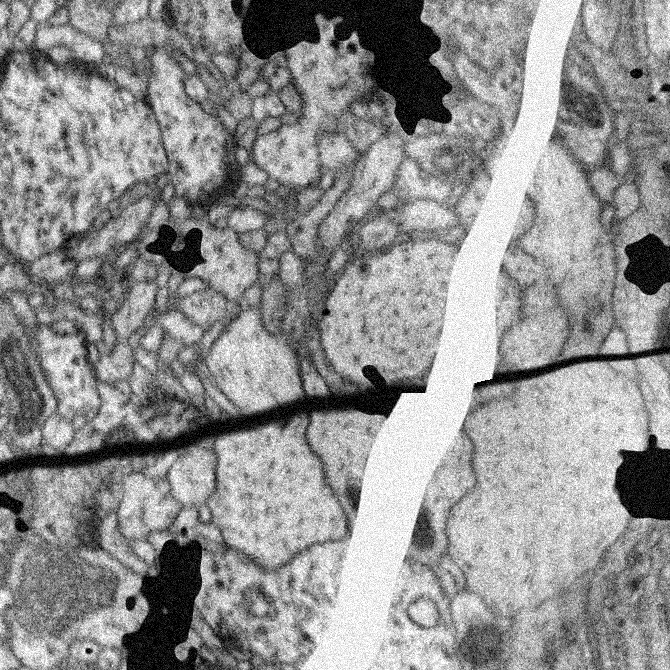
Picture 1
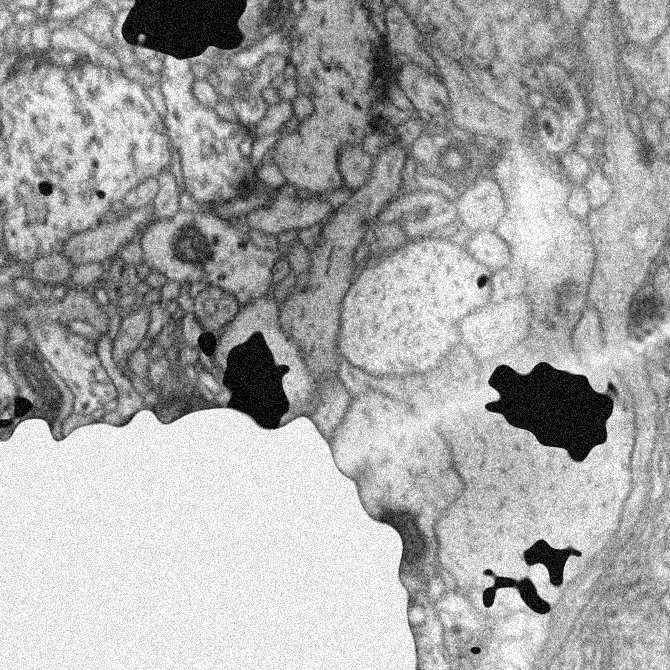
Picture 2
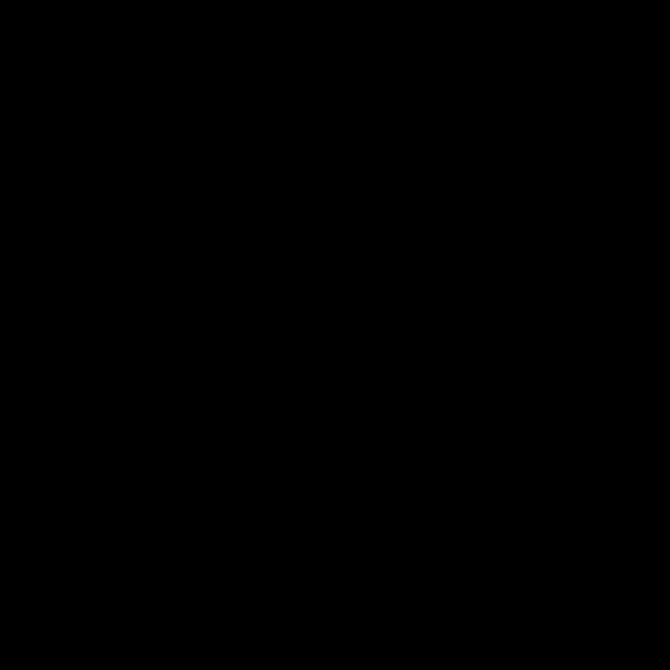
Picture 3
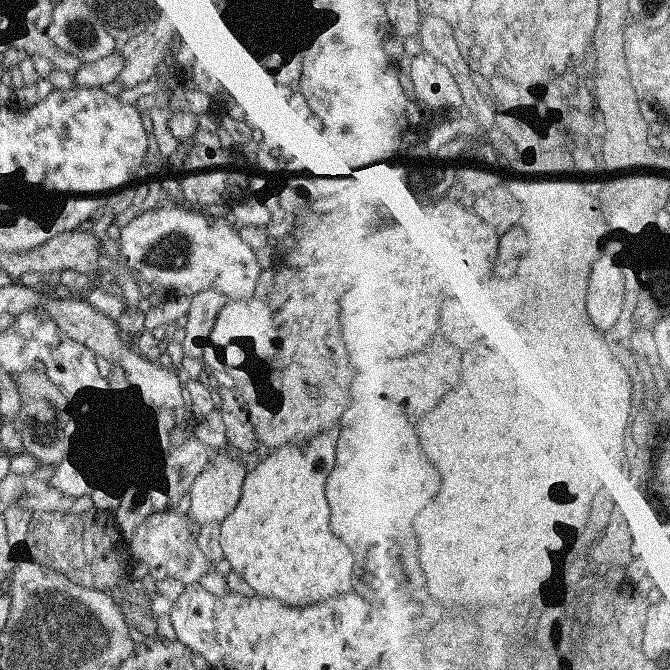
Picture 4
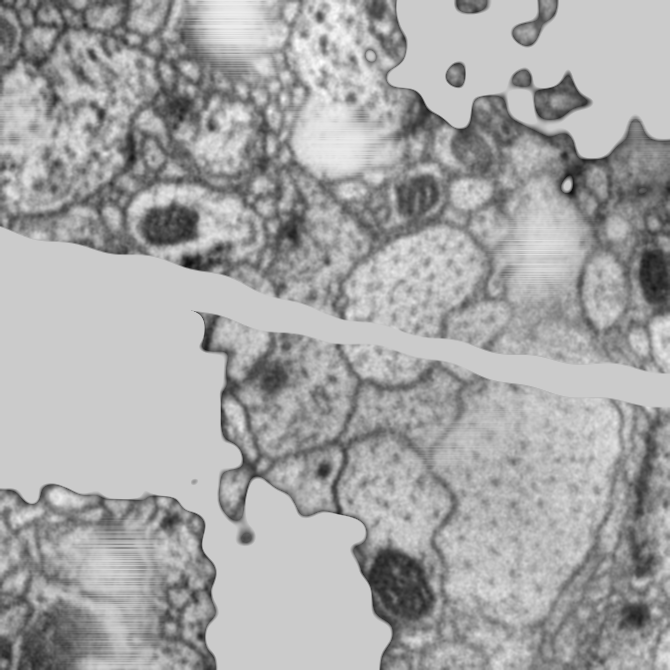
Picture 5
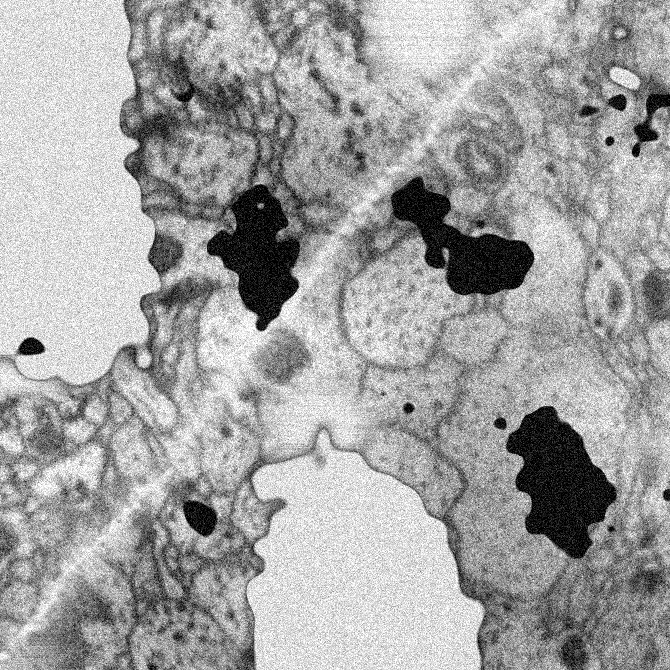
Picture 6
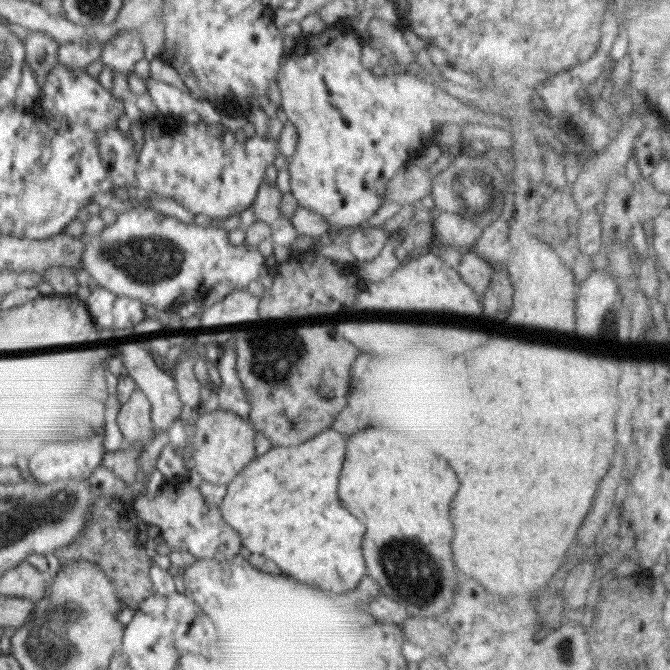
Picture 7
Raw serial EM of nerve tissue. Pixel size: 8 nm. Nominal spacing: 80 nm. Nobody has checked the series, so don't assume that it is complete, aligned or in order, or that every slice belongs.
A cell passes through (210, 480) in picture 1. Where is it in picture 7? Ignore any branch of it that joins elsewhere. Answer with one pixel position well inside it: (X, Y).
(225, 444)

